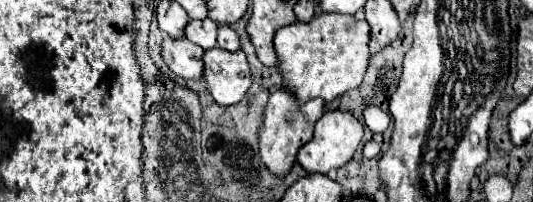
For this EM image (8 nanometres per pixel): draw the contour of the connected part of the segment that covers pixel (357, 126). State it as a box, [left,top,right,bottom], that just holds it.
[297,109,363,175]

